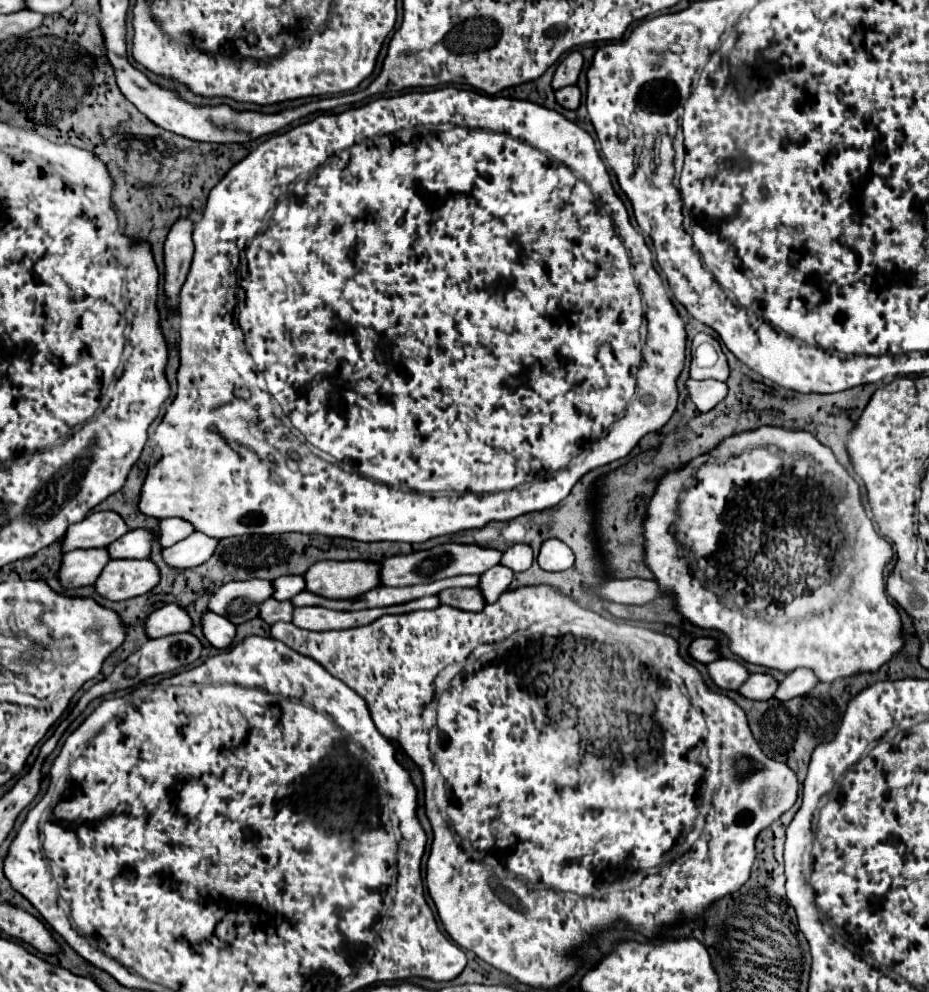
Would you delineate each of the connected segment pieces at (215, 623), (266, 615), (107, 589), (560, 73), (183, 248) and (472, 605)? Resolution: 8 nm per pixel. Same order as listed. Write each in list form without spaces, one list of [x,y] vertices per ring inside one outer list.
[[[207,612],[203,616],[203,634],[205,638],[215,646],[215,648],[229,648],[235,634],[237,626],[231,624],[225,616],[219,616],[215,612]]]
[[[269,598],[269,600],[263,602],[259,616],[261,616],[267,624],[275,624],[275,622],[279,622],[279,620],[291,622],[293,610],[295,610],[295,606],[293,606],[289,600],[279,602],[279,600],[275,600],[275,598]]]
[[[111,560],[95,586],[97,592],[113,602],[151,592],[159,584],[159,568],[153,560]]]
[[[571,52],[567,54],[567,58],[559,64],[555,76],[553,76],[553,88],[559,90],[563,86],[571,86],[577,82],[579,74],[583,70],[583,56],[581,52]]]
[[[181,216],[173,224],[165,240],[165,294],[169,298],[169,306],[177,304],[179,290],[191,266],[191,258],[195,252],[191,232],[193,232],[193,220]]]
[[[477,586],[475,588],[449,588],[449,590],[443,590],[439,598],[441,598],[441,604],[449,604],[467,612],[479,612],[481,608],[485,608],[483,594],[479,592]]]

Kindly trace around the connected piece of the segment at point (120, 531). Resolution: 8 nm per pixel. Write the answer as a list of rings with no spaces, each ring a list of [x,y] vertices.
[[[93,512],[83,522],[69,526],[63,538],[63,550],[71,552],[75,548],[101,548],[121,538],[127,530],[127,522],[117,512]]]

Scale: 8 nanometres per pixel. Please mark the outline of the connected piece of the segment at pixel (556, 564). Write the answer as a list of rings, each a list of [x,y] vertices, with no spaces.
[[[549,538],[541,544],[537,562],[547,572],[561,572],[561,570],[567,570],[573,566],[575,554],[563,540]]]

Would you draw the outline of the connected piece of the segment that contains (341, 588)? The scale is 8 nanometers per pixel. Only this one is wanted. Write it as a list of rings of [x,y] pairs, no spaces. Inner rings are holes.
[[[347,560],[347,562],[317,562],[305,572],[309,592],[327,598],[355,598],[379,584],[379,562]]]

